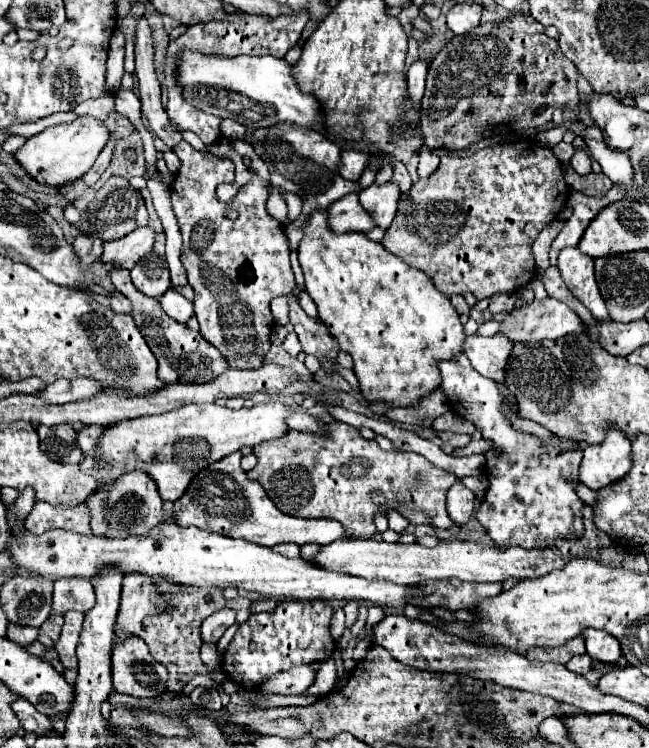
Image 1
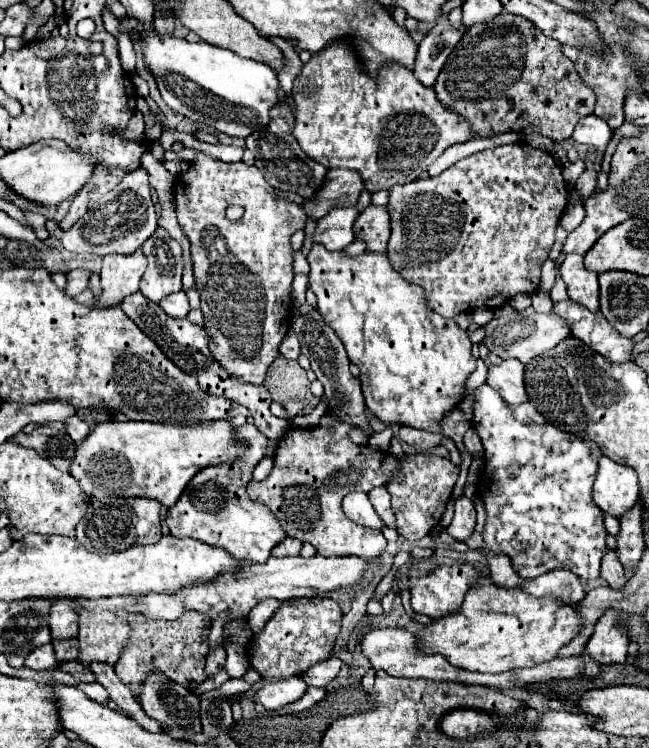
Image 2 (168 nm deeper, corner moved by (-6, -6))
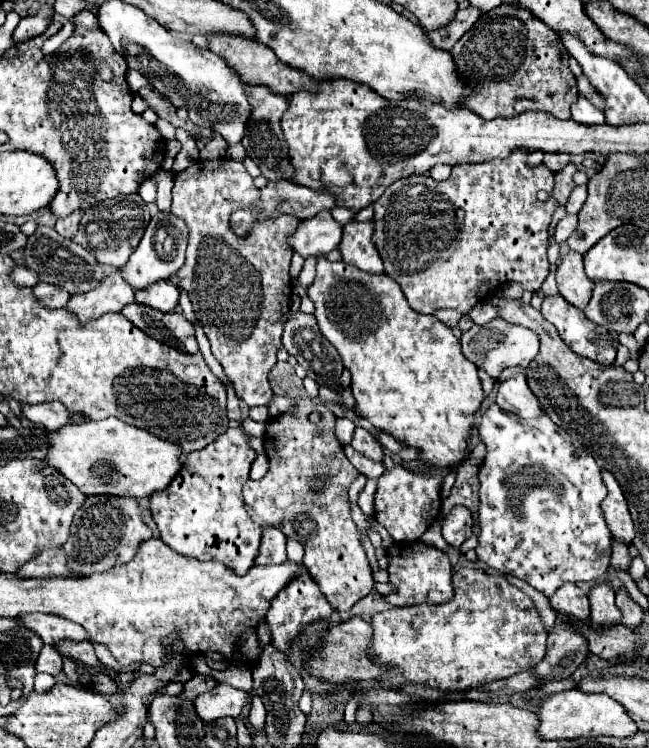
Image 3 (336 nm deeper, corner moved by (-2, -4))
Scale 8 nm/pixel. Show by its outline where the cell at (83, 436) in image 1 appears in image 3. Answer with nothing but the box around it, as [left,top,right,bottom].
[22,402,70,430]

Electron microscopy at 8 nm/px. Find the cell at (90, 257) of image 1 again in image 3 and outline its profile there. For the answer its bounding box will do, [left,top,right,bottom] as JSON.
[32,282,70,310]

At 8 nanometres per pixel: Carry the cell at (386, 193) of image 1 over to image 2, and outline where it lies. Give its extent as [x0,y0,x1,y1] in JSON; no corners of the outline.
[354,204,390,252]

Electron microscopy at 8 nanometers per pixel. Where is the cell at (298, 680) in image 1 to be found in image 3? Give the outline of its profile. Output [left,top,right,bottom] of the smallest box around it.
[194,684,250,722]

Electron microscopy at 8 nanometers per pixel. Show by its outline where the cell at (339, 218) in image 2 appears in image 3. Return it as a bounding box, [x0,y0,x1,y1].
[288,212,342,258]

